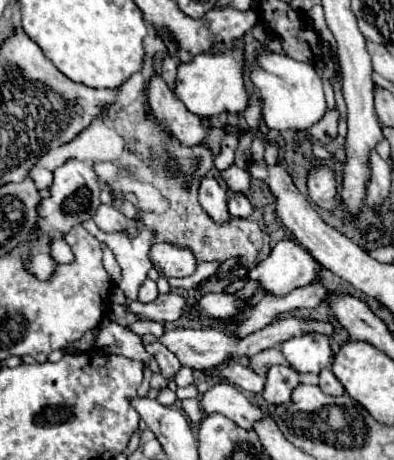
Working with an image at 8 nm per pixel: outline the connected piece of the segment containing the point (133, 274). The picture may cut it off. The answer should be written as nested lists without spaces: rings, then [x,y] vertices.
[[[94,220],[84,222],[84,228],[114,252],[114,256],[116,256],[116,260],[122,268],[120,288],[124,290],[128,300],[136,300],[138,298],[138,288],[146,280],[148,270],[152,268],[152,262],[148,258],[148,252],[152,248],[152,242],[150,242],[152,232],[148,232],[144,228],[138,228],[140,234],[136,238],[128,238],[124,232],[106,234],[106,232],[100,232],[96,228]]]

